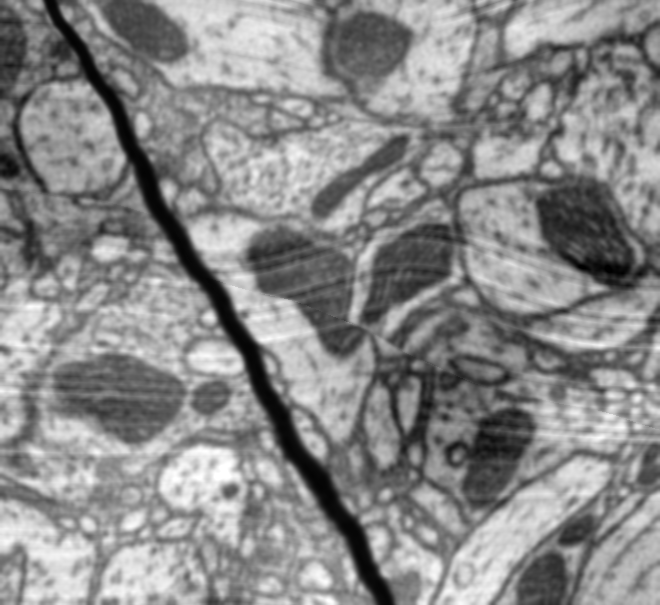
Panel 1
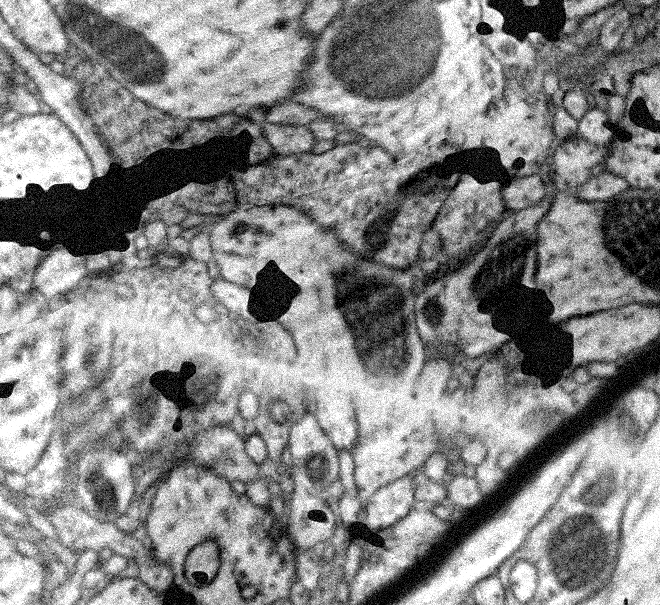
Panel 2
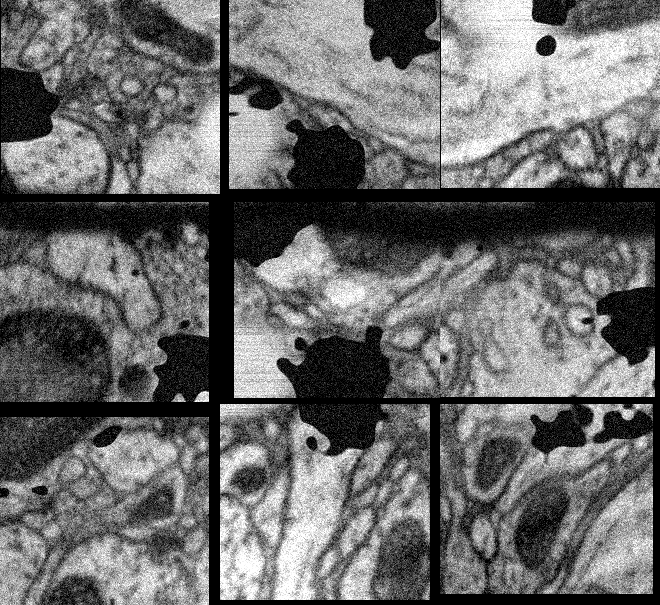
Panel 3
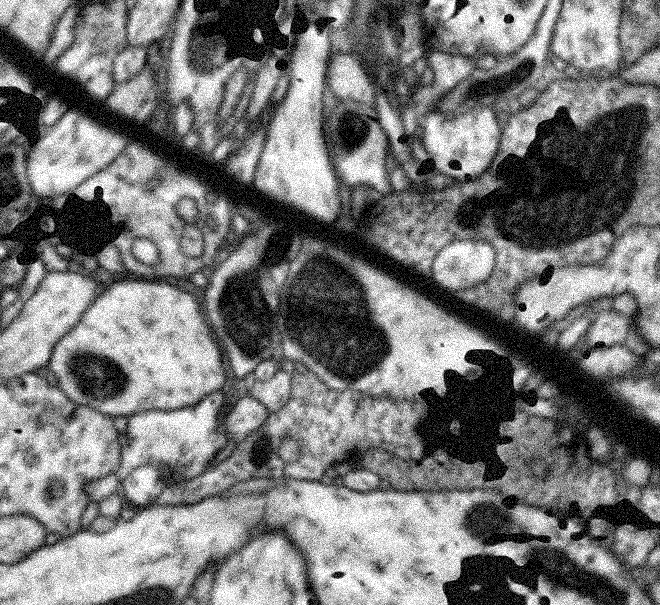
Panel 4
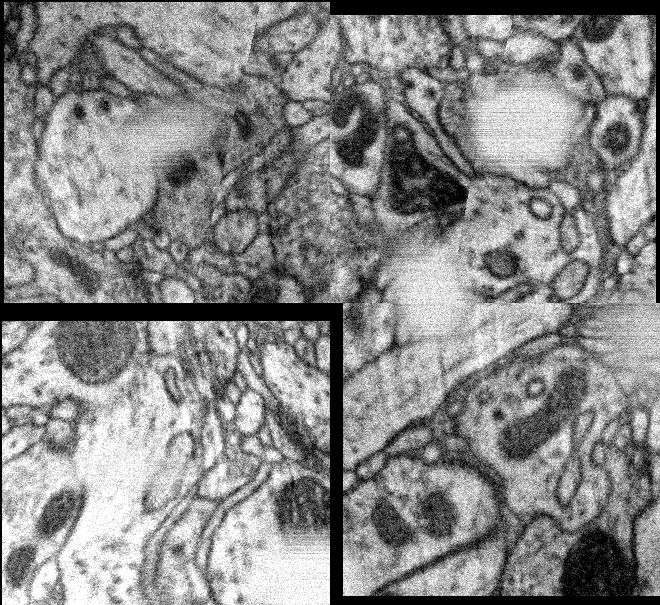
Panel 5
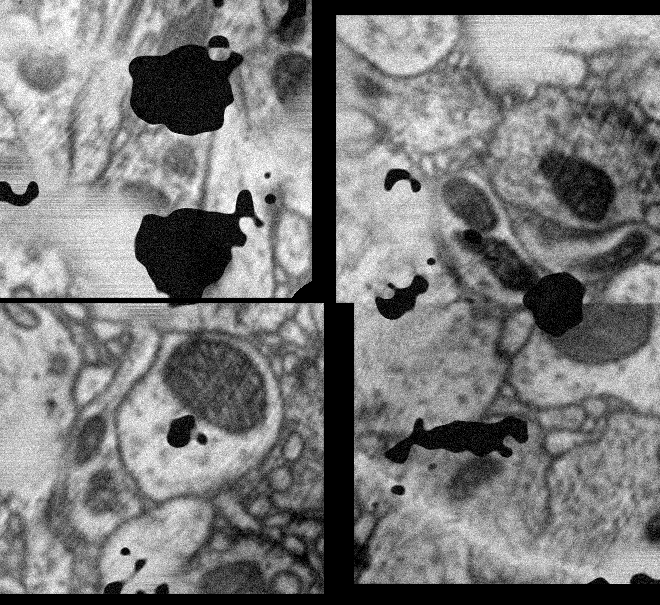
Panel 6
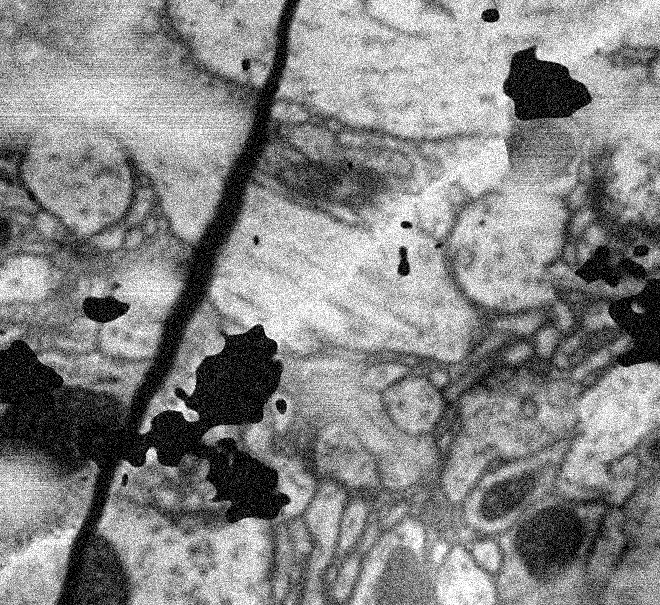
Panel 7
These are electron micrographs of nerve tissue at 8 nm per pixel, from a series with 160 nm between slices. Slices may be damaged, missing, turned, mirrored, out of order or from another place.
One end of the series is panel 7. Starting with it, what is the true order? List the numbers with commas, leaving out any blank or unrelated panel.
7, 3, 4, 1, 2, 6, 5

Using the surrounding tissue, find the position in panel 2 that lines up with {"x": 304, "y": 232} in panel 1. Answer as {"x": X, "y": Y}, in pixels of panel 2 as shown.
{"x": 365, "y": 229}

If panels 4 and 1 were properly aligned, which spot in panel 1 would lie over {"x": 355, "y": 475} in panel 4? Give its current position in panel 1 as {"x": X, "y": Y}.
{"x": 290, "y": 113}

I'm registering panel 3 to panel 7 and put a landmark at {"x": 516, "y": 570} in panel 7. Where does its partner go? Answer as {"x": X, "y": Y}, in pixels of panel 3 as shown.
{"x": 507, "y": 538}

